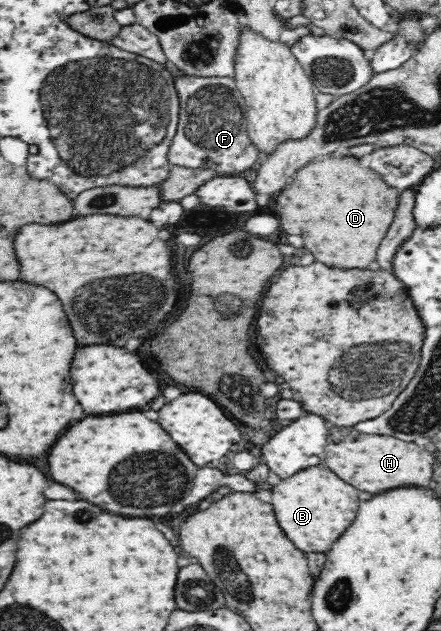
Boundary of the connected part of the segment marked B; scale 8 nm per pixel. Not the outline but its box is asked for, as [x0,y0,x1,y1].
[273,463,359,553]

